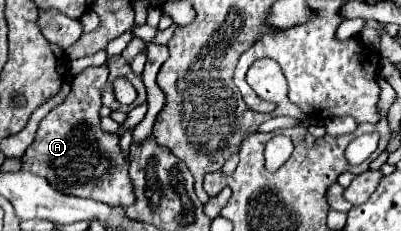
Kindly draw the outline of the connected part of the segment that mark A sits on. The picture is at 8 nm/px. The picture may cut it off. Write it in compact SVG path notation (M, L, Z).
M107 66L85 68L73 78L71 92L63 104L55 106L37 130L33 144L21 158L21 170L43 176L63 194L95 198L111 206L129 208L135 204L135 190L129 176L129 158L119 146L119 134L101 128L101 94L107 84Z

